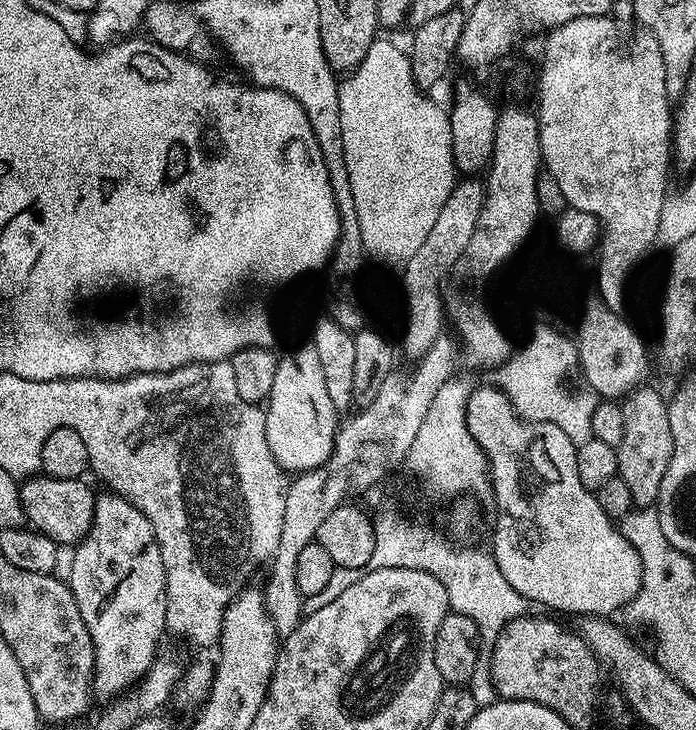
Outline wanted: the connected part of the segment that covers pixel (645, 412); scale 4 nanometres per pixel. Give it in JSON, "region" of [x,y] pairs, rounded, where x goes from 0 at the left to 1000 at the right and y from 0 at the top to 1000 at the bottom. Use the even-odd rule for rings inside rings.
{"region":[[[932,529],[909,536],[892,555],[898,574],[898,593],[886,614],[886,651],[907,671],[912,695],[938,695],[948,674],[951,655],[967,626],[967,596],[963,588],[960,555]]]}

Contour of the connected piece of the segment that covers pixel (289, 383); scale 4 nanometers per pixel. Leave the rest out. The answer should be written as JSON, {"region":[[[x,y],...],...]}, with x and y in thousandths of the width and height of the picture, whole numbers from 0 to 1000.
{"region":[[[425,474],[415,488],[404,486],[397,500],[394,529],[388,529],[388,540],[379,559],[382,578],[382,605],[388,622],[394,625],[404,642],[414,649],[430,649],[463,638],[476,625],[477,612],[486,588],[486,566],[480,551],[474,551],[474,538],[468,536],[468,516],[463,512],[463,500],[457,497],[457,485]]]}

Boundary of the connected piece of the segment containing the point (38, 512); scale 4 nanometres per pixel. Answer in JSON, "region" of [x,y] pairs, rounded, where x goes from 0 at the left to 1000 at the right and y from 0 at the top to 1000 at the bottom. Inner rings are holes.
{"region":[[[53,649],[29,663],[34,711],[50,727],[70,734],[82,748],[108,748],[126,733],[135,715],[139,675],[119,656],[96,658]]]}

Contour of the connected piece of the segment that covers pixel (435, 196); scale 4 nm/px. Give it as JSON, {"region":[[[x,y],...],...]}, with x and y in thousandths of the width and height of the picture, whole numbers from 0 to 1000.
{"region":[[[550,52],[536,55],[526,88],[507,93],[487,111],[486,119],[491,205],[497,211],[501,260],[509,271],[523,340],[530,351],[540,351],[553,363],[573,363],[601,348],[635,281],[647,271],[647,260],[658,251],[645,155],[609,133],[614,130],[598,116],[592,100],[591,78]]]}

